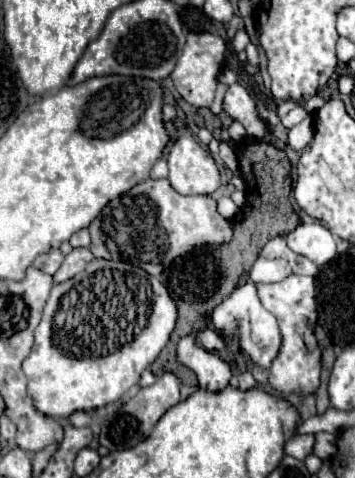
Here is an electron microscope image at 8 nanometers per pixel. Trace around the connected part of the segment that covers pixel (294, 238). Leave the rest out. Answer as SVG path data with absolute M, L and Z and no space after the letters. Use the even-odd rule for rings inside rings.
M321 222L299 224L293 232L287 234L287 246L297 254L307 256L317 266L323 266L337 256L335 240Z

